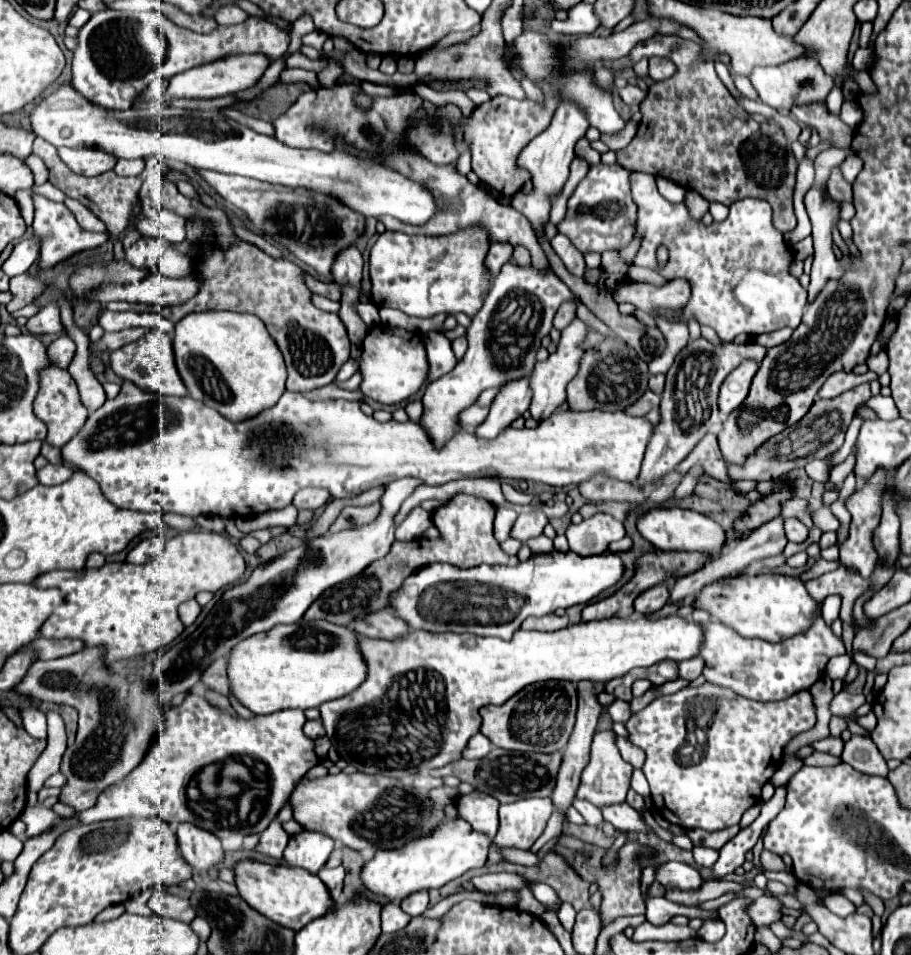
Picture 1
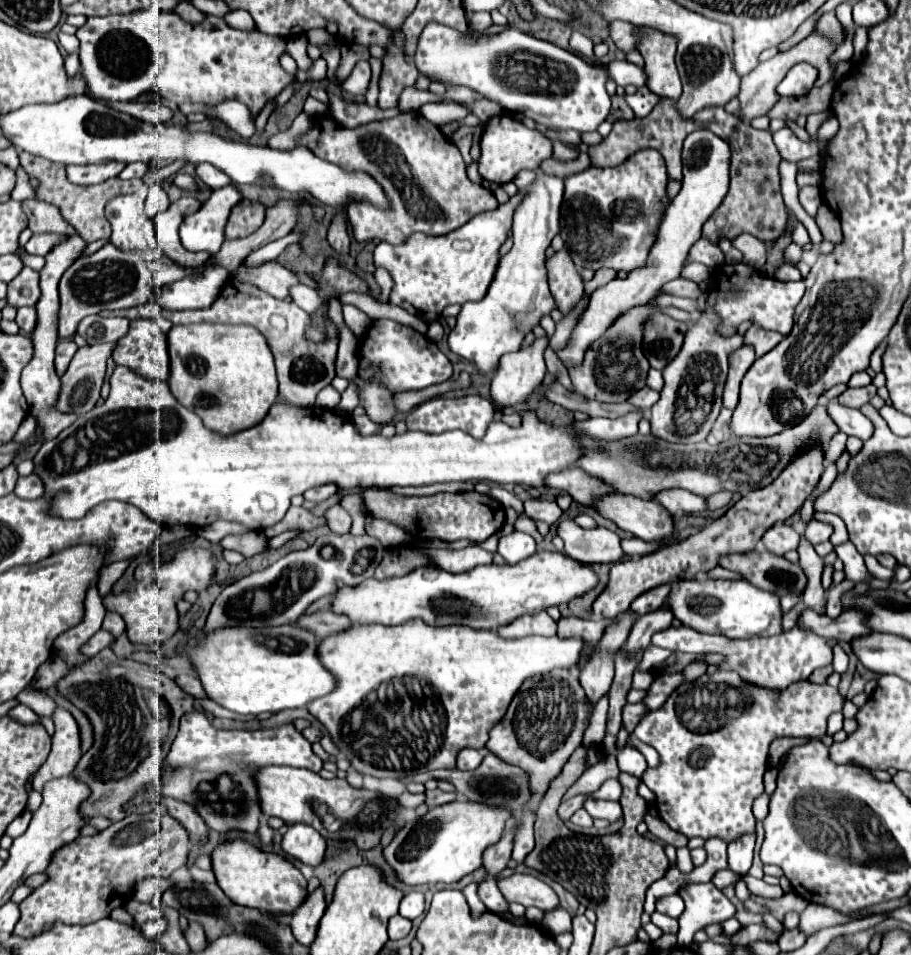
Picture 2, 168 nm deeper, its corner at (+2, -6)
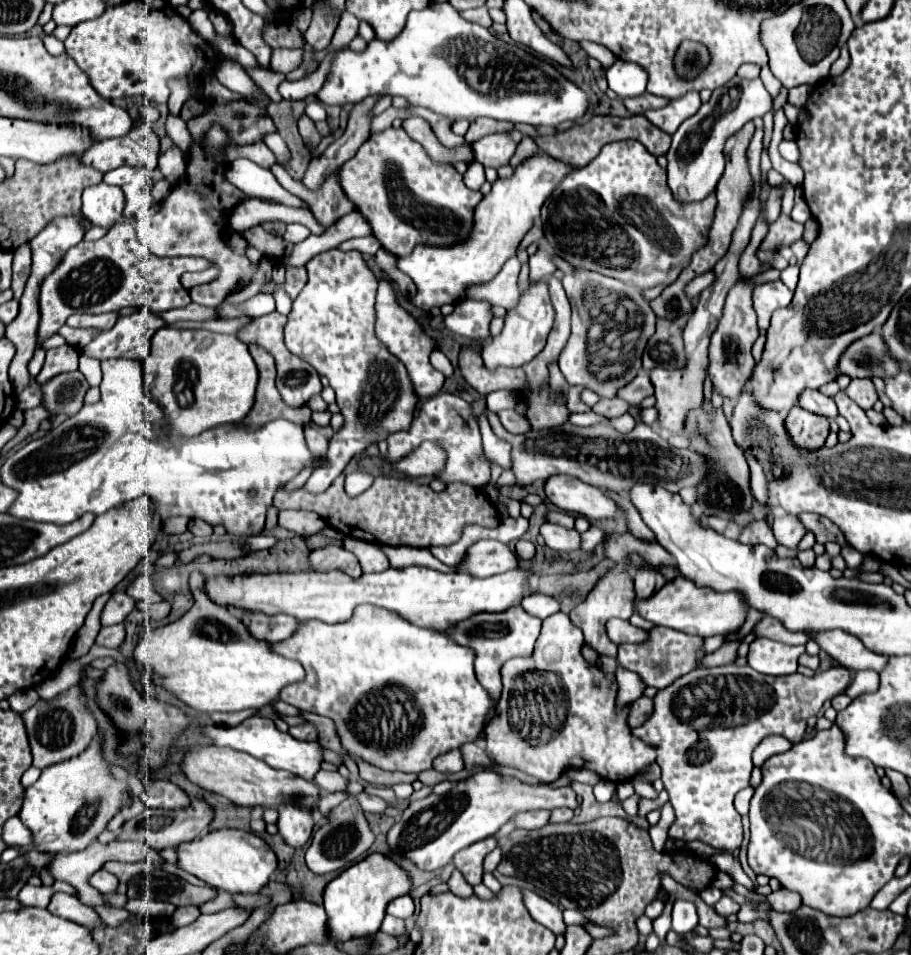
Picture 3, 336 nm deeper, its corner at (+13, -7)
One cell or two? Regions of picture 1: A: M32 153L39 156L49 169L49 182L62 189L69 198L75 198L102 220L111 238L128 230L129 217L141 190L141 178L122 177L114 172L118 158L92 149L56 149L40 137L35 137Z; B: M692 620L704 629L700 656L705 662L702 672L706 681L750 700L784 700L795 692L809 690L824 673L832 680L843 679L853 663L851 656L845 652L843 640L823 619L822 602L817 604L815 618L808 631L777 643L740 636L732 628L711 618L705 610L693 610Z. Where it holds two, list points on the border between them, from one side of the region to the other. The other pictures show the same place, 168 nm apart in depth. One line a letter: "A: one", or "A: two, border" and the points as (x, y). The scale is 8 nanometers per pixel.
A: two, border (58, 149), (58, 157), (76, 173), (92, 176), (104, 171), (113, 171)
B: two, border (846, 653), (834, 655), (825, 666), (826, 672)

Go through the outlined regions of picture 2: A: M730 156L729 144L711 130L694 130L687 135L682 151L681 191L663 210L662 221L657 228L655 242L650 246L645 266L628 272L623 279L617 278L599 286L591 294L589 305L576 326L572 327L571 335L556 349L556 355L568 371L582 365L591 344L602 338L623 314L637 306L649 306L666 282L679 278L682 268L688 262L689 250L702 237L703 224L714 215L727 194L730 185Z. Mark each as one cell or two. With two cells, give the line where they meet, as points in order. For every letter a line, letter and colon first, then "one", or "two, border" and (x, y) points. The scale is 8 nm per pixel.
A: one

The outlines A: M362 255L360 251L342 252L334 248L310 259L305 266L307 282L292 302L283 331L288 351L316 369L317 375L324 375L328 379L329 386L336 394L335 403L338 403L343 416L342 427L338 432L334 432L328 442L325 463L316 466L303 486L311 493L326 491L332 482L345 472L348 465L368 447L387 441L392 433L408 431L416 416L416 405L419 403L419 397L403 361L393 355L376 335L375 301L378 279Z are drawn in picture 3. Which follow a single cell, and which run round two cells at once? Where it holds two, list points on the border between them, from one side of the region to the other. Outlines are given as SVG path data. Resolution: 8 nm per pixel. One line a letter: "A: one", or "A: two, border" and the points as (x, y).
A: one

